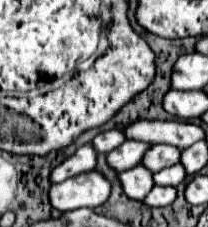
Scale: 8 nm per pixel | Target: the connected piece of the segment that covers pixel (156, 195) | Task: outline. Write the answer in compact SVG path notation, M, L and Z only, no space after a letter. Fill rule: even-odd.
M154 187L142 199L142 203L148 205L148 207L166 207L166 205L172 205L174 199L176 199L176 189L174 187Z

